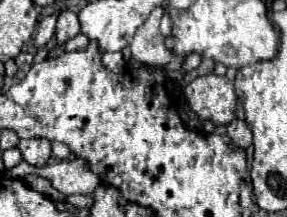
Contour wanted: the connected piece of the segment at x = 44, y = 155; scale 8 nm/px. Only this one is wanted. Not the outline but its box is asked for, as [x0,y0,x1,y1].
[18,137,52,167]

